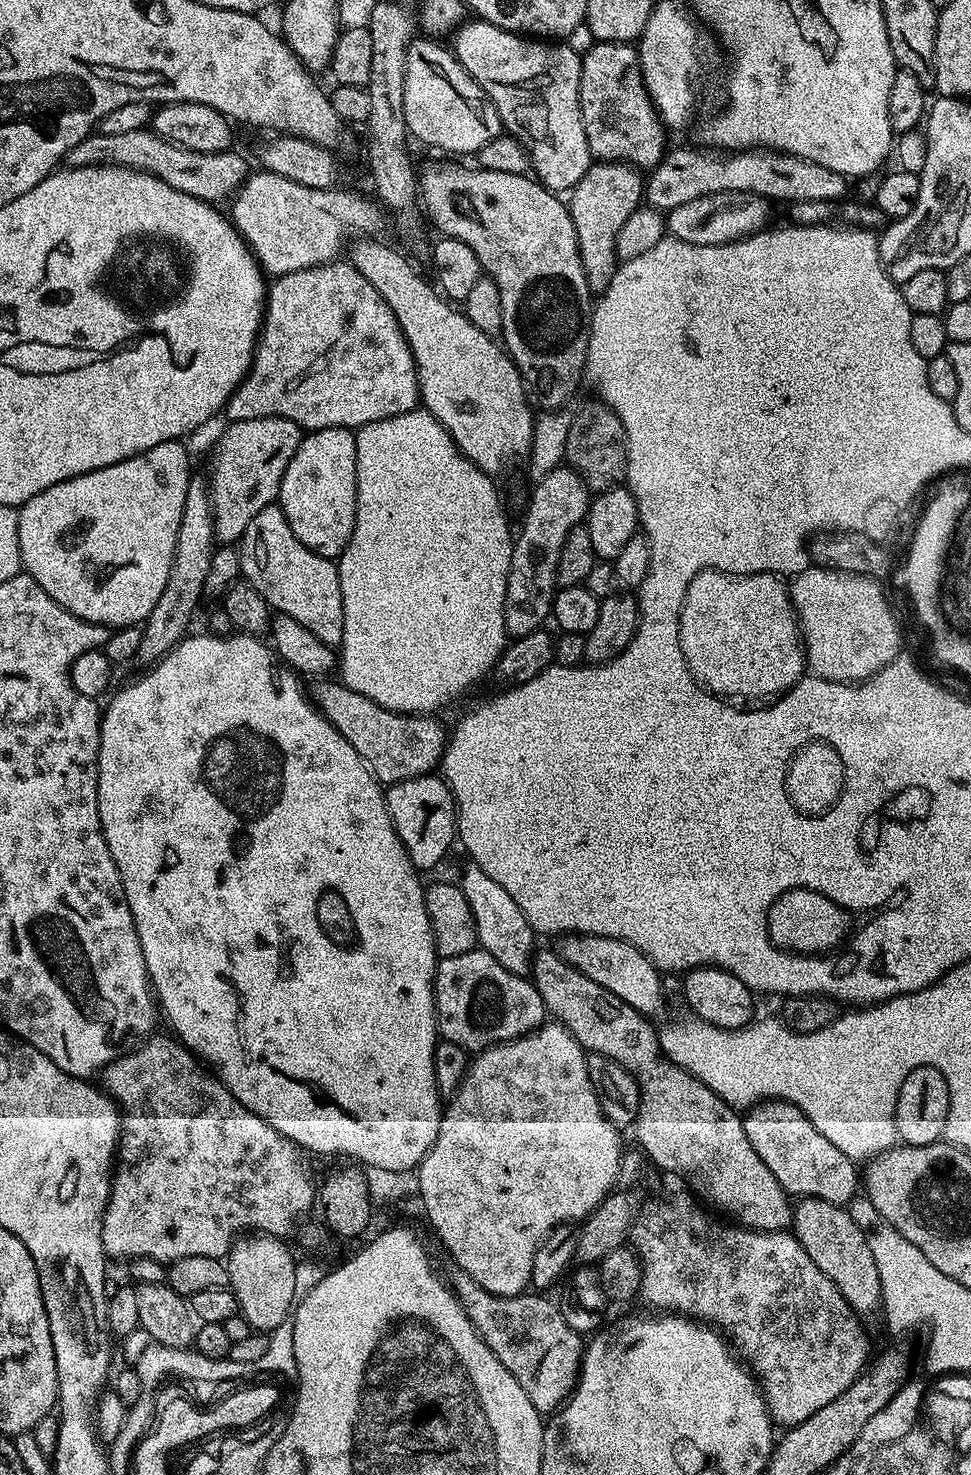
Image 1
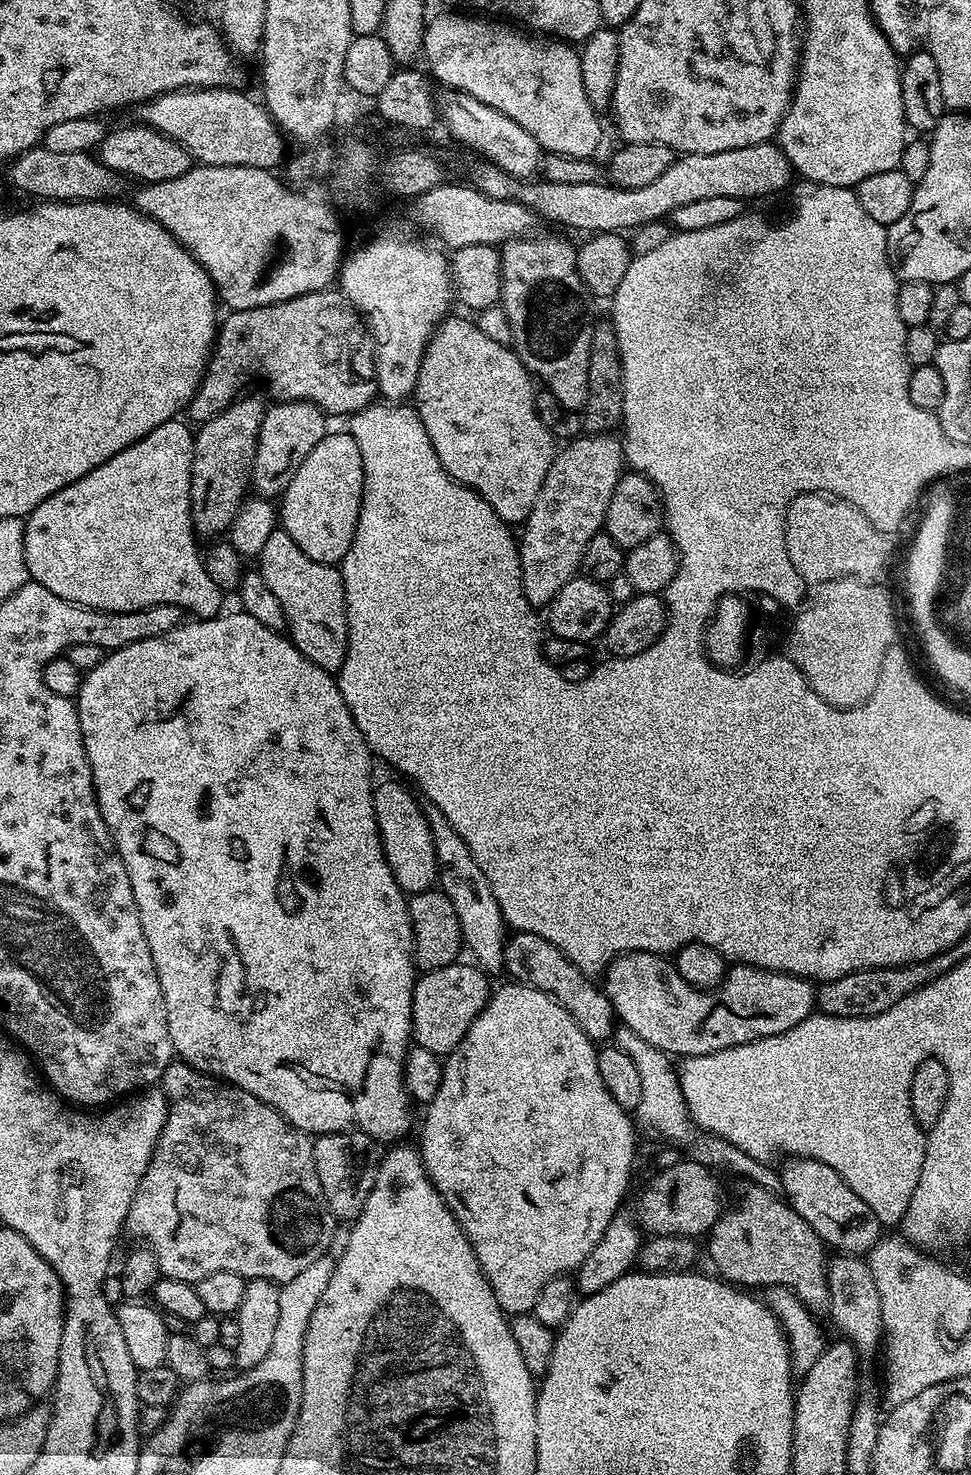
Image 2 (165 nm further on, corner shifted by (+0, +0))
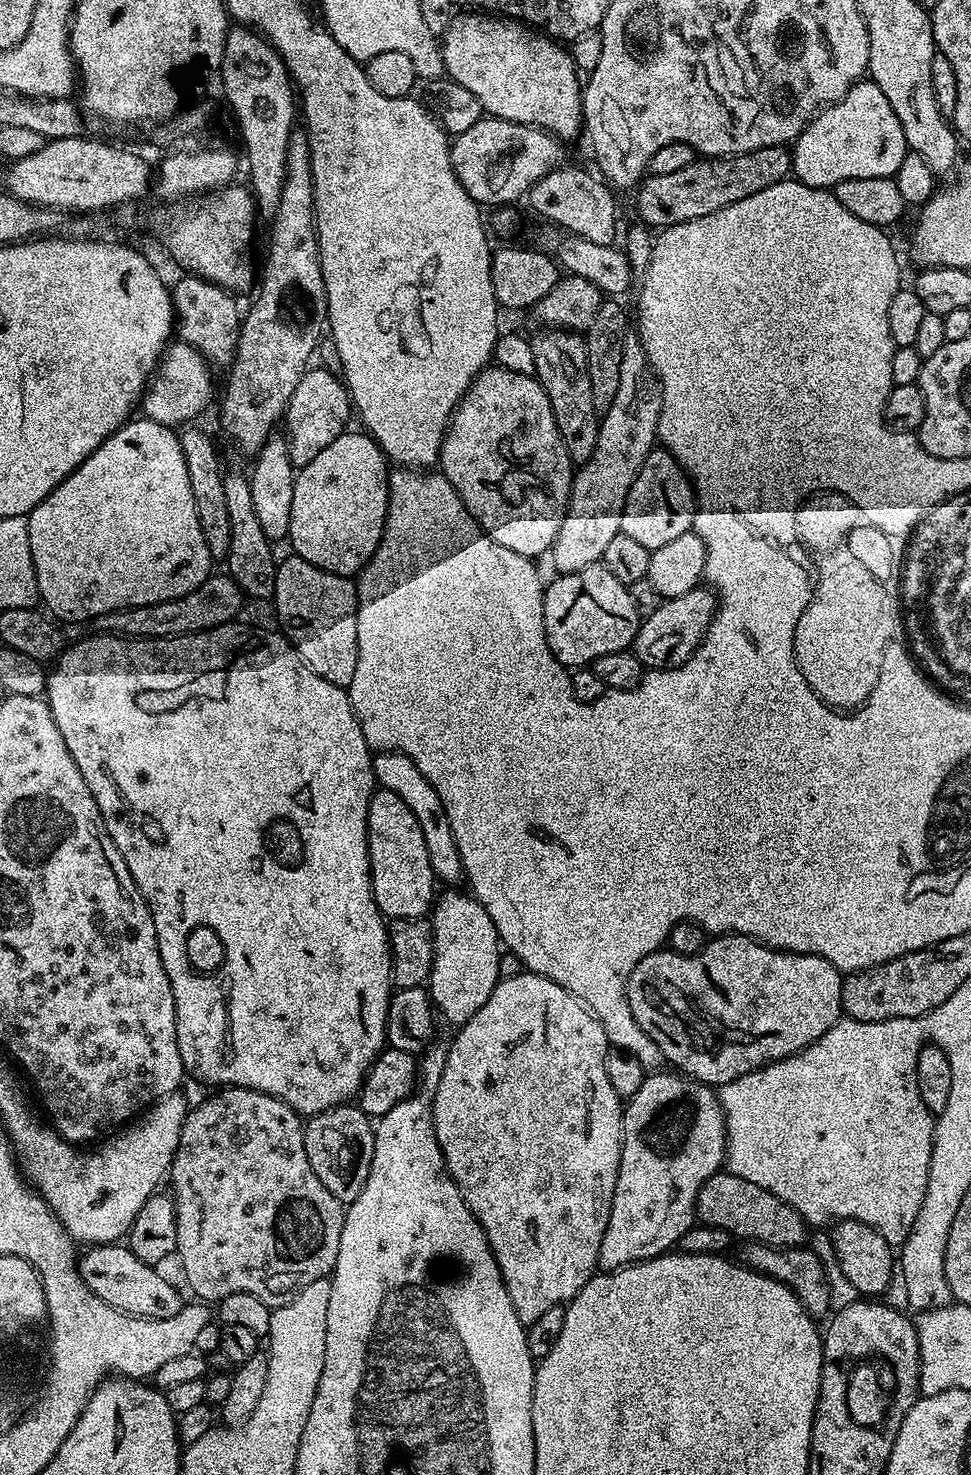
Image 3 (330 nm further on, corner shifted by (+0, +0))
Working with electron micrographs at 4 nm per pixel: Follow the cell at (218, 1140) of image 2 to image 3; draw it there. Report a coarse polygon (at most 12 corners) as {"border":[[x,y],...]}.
{"border":[[224,1086],[170,1169],[193,1297],[288,1304],[345,1205],[300,1113]]}

